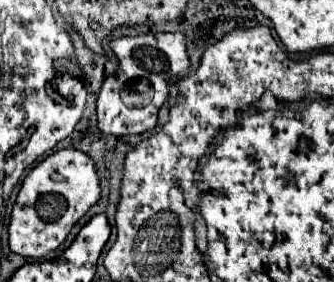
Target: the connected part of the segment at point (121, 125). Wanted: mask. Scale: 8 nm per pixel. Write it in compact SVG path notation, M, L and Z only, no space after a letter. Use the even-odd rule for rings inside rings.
M183 32L139 34L133 38L117 38L111 42L119 58L119 70L103 82L97 100L97 126L103 134L127 136L143 134L157 126L157 112L169 98L169 80L185 74L191 66L187 54L187 38Z

